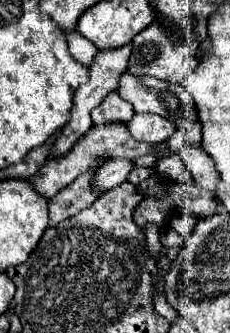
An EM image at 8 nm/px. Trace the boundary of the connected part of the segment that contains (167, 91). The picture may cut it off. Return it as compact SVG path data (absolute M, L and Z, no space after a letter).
M127 72L119 80L117 92L133 104L135 112L159 114L173 122L177 128L189 126L197 120L197 108L193 96L181 86L163 80L137 80Z

